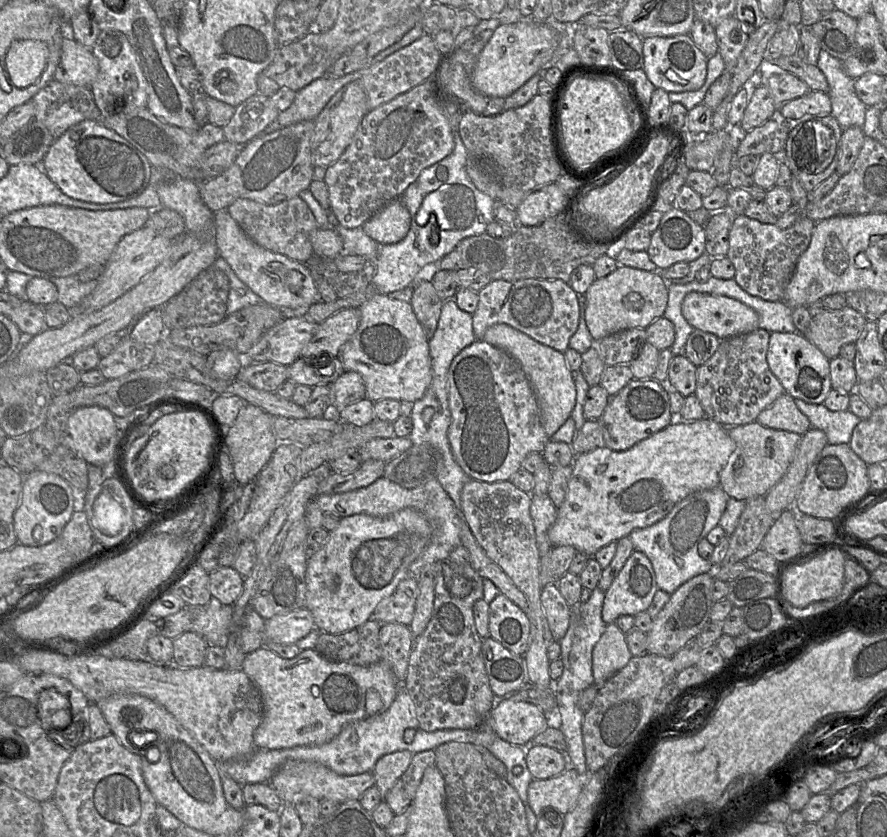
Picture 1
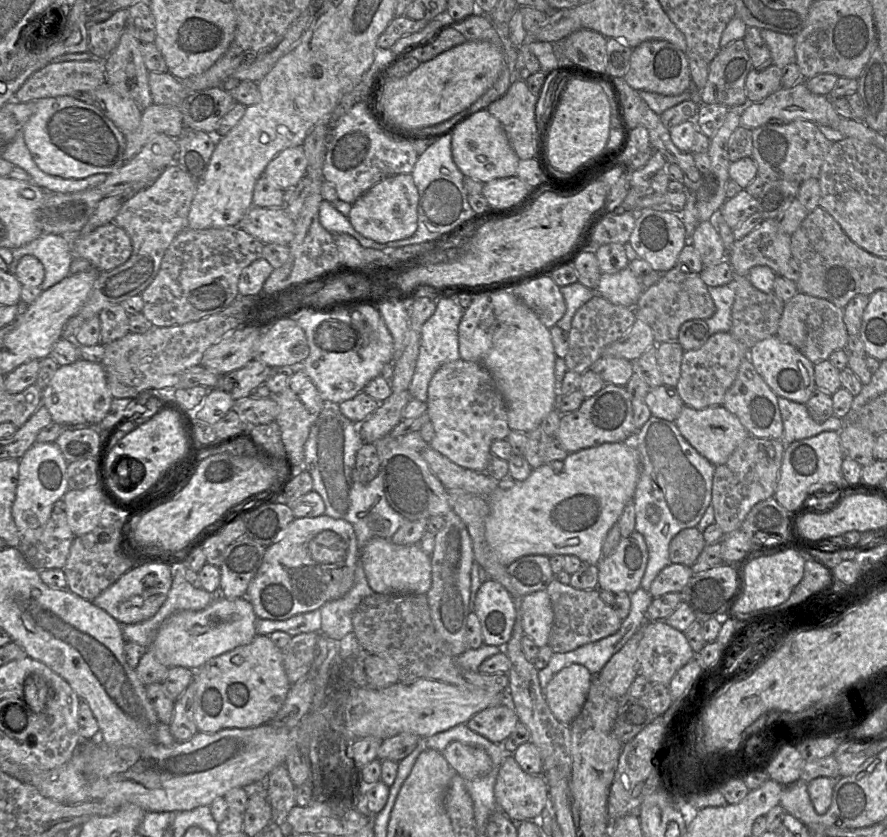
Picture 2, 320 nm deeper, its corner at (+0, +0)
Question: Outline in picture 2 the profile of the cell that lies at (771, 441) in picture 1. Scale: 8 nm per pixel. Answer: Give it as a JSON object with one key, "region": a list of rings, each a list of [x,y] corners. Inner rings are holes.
{"region":[[[684,405],[674,421],[682,436],[714,466],[727,462],[733,451],[750,435],[740,420],[723,406],[696,410]]]}

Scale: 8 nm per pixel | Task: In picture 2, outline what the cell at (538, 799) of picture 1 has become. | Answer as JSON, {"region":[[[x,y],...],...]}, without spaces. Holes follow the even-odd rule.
{"region":[[[512,754],[506,755],[494,785],[498,809],[512,821],[538,821],[549,807],[548,784],[543,775],[523,771]]]}

